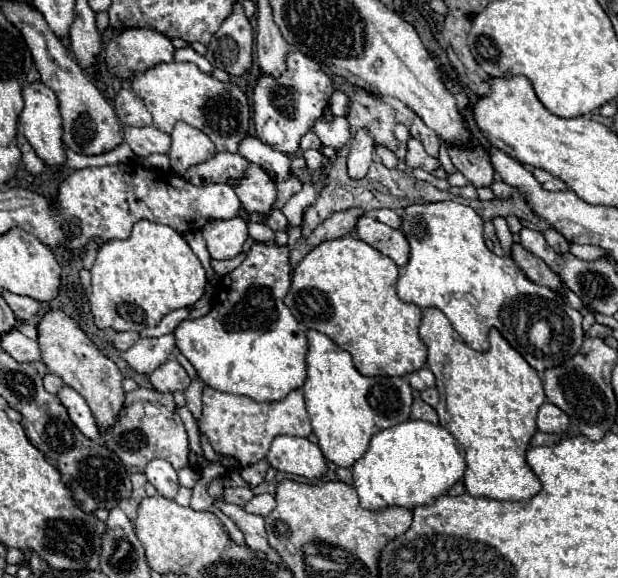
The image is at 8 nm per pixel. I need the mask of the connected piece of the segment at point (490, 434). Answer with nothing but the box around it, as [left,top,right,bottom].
[420,307,546,501]

